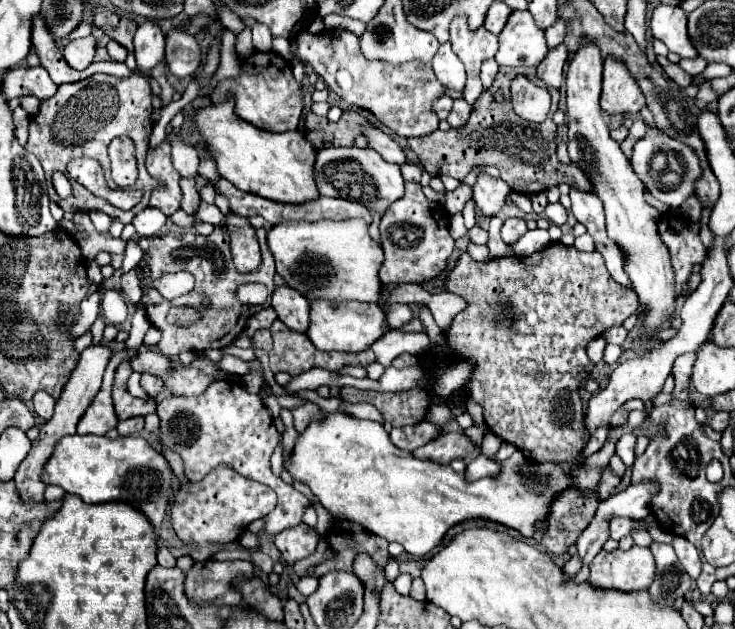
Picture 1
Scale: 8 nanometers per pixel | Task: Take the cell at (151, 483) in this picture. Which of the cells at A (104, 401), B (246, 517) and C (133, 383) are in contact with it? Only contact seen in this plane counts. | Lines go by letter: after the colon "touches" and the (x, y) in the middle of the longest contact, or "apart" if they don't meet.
A: touches (91, 433)
B: touches (170, 501)
C: apart

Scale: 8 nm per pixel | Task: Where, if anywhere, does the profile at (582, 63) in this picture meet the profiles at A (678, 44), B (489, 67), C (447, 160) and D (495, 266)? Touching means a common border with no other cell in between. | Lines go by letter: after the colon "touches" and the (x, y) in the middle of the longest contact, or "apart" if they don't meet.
A: apart
B: apart
C: touches (585, 175)
D: touches (637, 296)

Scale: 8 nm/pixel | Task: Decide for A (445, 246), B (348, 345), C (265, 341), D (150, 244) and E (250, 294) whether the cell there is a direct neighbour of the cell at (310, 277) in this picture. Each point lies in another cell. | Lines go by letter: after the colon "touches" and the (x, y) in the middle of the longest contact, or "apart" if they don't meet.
A: touches (381, 264)
B: touches (342, 302)
C: apart
D: touches (272, 257)
E: apart

